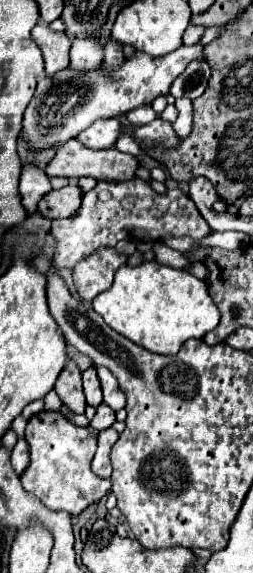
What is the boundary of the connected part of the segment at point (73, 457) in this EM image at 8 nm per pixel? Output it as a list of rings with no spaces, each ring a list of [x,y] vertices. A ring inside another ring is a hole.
[[[39,412],[27,422],[25,440],[29,444],[31,462],[21,474],[23,488],[35,494],[47,508],[65,510],[69,514],[83,512],[89,504],[99,502],[111,488],[111,480],[99,478],[91,470],[91,460],[97,448],[97,434],[79,428],[59,412]]]

